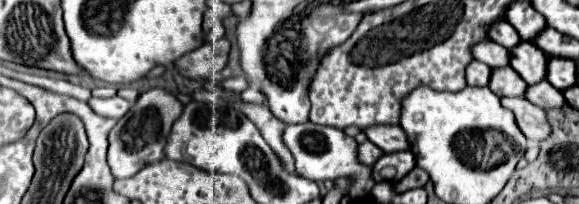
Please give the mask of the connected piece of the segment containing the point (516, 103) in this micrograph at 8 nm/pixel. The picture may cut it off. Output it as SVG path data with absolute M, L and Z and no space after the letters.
M503 98L501 104L515 114L519 128L529 140L541 142L551 134L551 124L543 108L531 104L525 98Z

